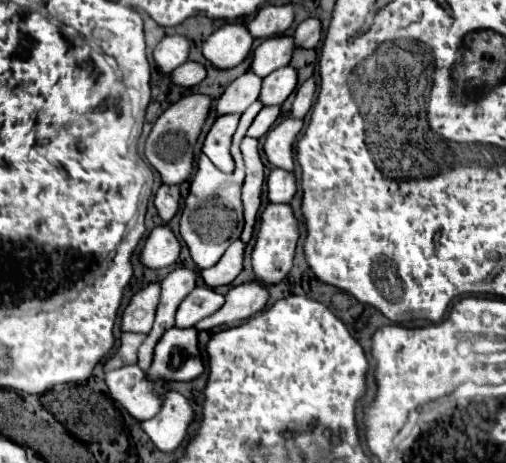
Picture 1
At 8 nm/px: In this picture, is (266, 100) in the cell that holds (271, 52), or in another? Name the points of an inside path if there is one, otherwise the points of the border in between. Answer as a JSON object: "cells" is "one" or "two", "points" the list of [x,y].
{"cells":"two","points":[[262,79],[265,79],[267,76],[269,76],[269,74],[275,72],[275,70],[278,70],[283,66],[290,65]]}

